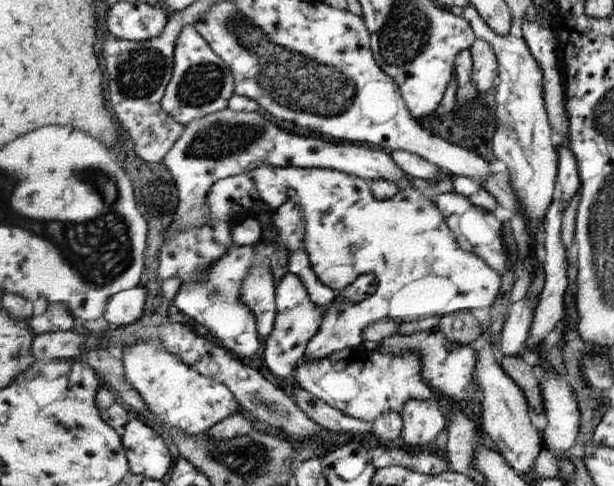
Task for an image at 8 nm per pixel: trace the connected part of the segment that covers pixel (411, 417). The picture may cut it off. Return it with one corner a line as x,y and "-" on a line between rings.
409,399
401,413
402,438
408,449
419,451
432,446
436,437
446,429
439,399

